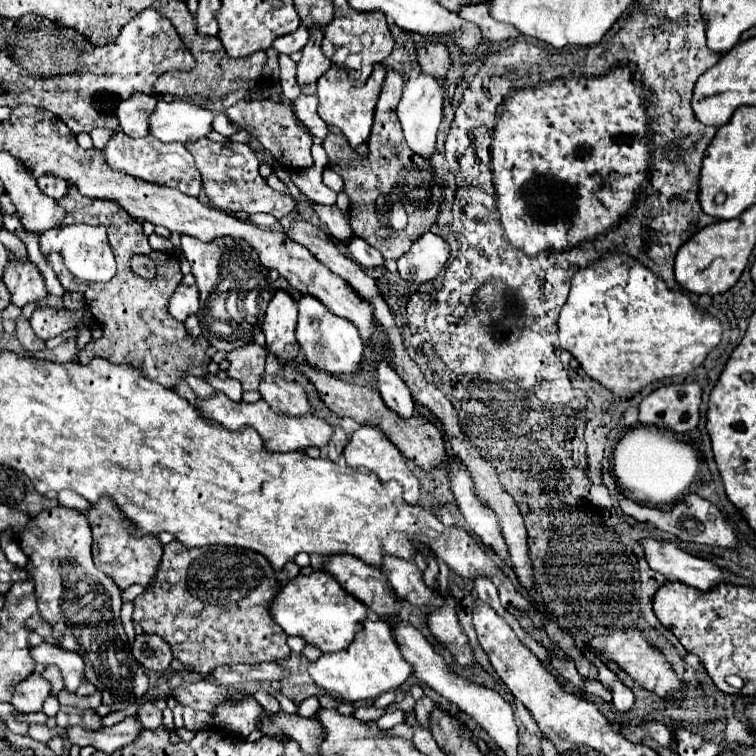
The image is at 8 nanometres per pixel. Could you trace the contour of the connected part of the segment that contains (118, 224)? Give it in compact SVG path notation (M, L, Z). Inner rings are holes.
M73 185L69 187L67 195L57 203L67 211L63 225L71 225L71 223L105 225L117 261L115 277L105 283L87 283L87 281L71 283L71 273L67 271L63 261L49 261L51 269L59 277L65 291L81 293L87 309L103 329L103 337L95 343L89 343L79 353L79 363L87 365L95 357L107 359L115 365L125 363L139 369L139 373L145 379L161 383L167 389L175 389L187 375L205 379L207 365L209 365L205 349L209 347L209 341L205 337L189 337L183 329L183 323L175 321L167 313L167 299L183 279L179 271L179 261L173 257L159 259L157 275L153 279L143 279L131 271L131 257L137 253L155 253L155 251L149 247L147 235L143 233L141 225L135 219L129 219L127 211L123 211L115 201L85 197ZM89 203L91 203L91 211L89 211Z

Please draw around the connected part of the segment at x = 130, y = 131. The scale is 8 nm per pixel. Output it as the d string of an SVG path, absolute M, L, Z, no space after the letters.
M135 93L129 99L121 101L117 107L119 127L129 137L145 137L147 135L147 119L151 117L157 99L147 93Z

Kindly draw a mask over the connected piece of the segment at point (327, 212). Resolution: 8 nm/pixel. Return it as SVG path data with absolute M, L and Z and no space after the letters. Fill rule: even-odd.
M313 203L311 207L319 215L321 223L325 225L325 229L331 237L335 237L337 241L347 241L347 237L353 237L353 231L349 227L349 215L339 211L337 205L323 205L321 207L321 205Z

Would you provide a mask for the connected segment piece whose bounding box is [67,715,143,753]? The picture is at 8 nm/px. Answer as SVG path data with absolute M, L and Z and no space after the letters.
M131 715L113 727L103 727L101 731L85 731L83 727L75 725L67 733L69 733L71 743L75 743L79 747L93 745L95 749L99 749L103 753L113 753L115 749L121 749L121 747L129 745L131 741L135 741L141 731L143 731L143 725L141 725L139 717Z

